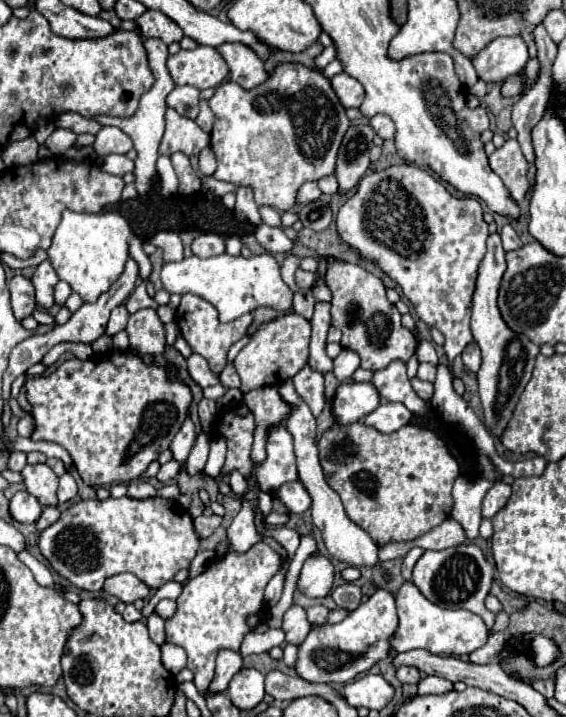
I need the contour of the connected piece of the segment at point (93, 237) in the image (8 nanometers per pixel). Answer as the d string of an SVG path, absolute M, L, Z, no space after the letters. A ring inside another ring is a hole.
M65 210L47 254L57 276L67 282L83 302L95 302L121 276L129 256L129 238L131 228L119 212L79 214Z

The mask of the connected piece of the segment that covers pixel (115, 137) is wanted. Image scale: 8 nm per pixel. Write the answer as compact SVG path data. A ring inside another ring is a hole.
M103 126L97 132L97 140L93 144L93 150L97 152L99 158L109 154L127 154L131 148L133 148L131 138L115 126Z

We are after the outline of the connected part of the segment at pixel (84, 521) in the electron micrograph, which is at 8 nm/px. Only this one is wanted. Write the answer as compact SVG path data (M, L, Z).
M129 496L123 498L107 498L107 500L81 500L67 508L61 518L45 528L39 538L39 550L49 560L53 570L67 578L71 584L83 590L101 590L103 580L113 574L131 572L149 588L159 588L165 582L173 580L173 576L189 568L191 560L199 550L199 538L193 528L193 518L189 520L189 512L177 502L167 498L145 498L133 500Z

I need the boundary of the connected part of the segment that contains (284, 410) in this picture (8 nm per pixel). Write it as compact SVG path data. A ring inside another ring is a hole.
M261 386L243 396L245 404L253 412L257 420L257 430L255 430L255 442L253 442L253 452L251 458L255 462L265 460L265 436L267 428L281 424L287 414L289 414L289 404L285 404L277 392L277 386Z

